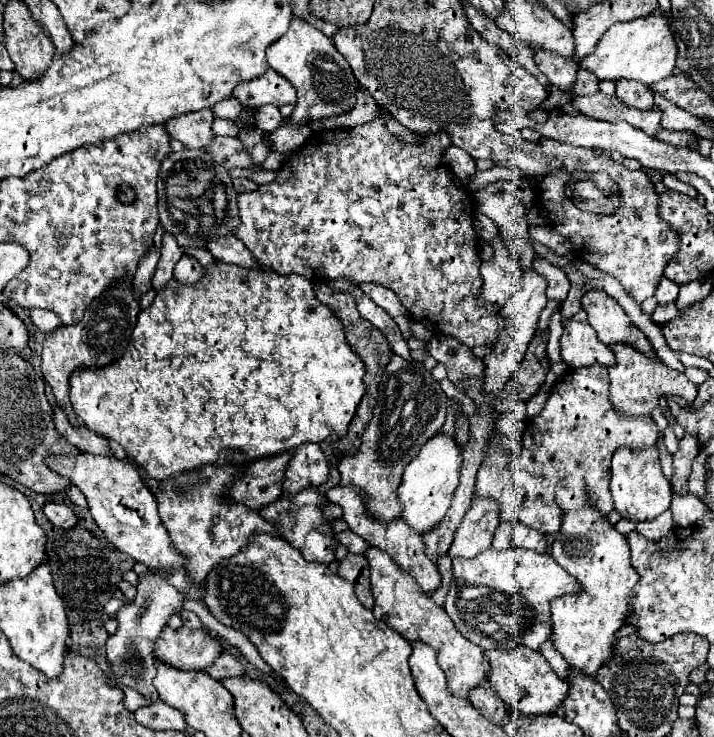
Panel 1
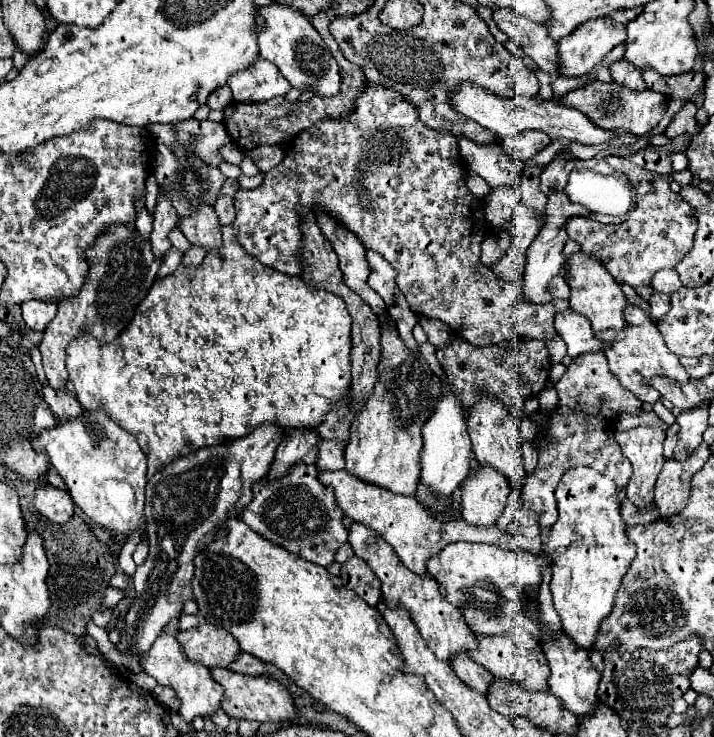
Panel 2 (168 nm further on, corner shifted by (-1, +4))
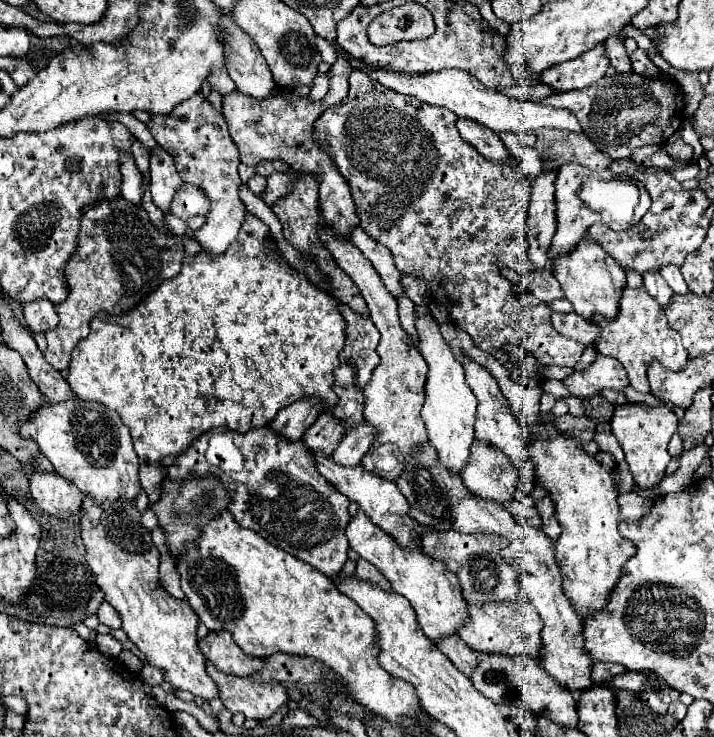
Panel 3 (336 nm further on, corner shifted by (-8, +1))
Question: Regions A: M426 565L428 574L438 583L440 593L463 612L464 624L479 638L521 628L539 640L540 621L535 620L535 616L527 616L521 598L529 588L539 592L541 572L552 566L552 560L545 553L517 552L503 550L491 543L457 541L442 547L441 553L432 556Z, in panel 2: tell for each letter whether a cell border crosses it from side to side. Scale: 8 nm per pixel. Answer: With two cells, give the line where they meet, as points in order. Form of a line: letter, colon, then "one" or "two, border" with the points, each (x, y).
A: one

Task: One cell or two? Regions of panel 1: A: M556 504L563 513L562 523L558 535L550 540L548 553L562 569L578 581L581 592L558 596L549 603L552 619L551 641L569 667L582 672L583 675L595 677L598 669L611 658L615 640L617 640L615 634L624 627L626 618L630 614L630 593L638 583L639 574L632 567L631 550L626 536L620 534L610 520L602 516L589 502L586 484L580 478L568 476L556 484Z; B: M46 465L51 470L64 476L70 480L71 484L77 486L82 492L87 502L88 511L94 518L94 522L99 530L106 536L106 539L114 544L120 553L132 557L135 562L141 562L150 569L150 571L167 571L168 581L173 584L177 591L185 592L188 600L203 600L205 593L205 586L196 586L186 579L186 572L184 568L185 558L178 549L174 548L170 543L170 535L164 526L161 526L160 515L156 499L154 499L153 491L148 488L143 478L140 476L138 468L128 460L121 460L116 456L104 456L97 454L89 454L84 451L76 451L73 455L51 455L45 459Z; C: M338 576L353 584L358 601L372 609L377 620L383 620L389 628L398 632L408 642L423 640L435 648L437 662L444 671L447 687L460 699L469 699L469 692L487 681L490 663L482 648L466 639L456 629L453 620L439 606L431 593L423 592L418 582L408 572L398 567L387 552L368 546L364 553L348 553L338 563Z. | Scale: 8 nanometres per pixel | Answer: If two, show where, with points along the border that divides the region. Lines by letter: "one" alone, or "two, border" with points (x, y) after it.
A: one
B: one
C: two, border (363, 553), (362, 555), (369, 569), (369, 581), (373, 598), (372, 608)

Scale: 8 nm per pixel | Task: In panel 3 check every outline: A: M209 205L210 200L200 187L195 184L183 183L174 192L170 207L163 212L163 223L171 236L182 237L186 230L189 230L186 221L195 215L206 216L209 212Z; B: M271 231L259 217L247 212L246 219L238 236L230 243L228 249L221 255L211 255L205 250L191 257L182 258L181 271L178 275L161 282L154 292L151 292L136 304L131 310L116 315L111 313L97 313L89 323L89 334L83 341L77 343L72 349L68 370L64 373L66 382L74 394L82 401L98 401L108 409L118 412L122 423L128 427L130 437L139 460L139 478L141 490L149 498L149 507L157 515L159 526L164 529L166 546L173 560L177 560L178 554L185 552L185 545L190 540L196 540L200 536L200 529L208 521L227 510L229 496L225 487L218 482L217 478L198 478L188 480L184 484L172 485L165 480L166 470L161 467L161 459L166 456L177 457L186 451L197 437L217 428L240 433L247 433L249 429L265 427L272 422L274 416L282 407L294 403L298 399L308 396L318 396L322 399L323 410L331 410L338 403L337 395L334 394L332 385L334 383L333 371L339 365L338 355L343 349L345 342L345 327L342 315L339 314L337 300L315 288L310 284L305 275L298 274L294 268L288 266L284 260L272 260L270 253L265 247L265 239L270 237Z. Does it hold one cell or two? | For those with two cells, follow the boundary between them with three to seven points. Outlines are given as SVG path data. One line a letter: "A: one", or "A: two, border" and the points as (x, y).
A: one
B: two, border (165, 480), (160, 485), (159, 499), (149, 504)

